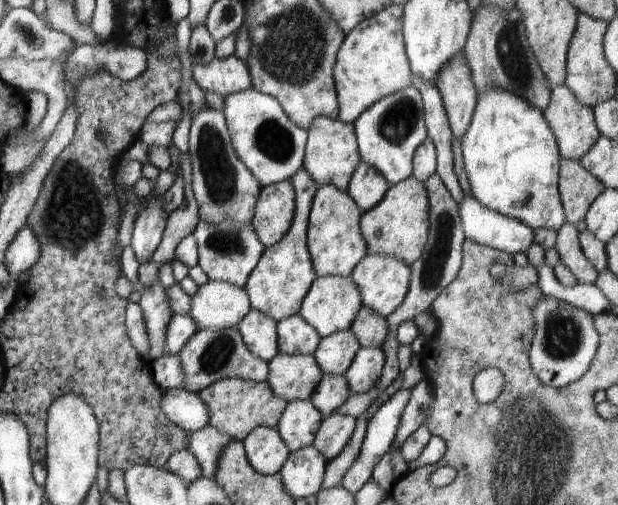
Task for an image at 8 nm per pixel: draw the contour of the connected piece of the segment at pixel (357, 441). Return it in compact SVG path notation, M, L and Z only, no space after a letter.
M362 413L355 420L355 431L351 436L350 442L344 447L344 450L331 461L327 462L323 488L331 489L338 487L345 472L353 465L354 460L360 452L365 432L367 429L367 414Z

